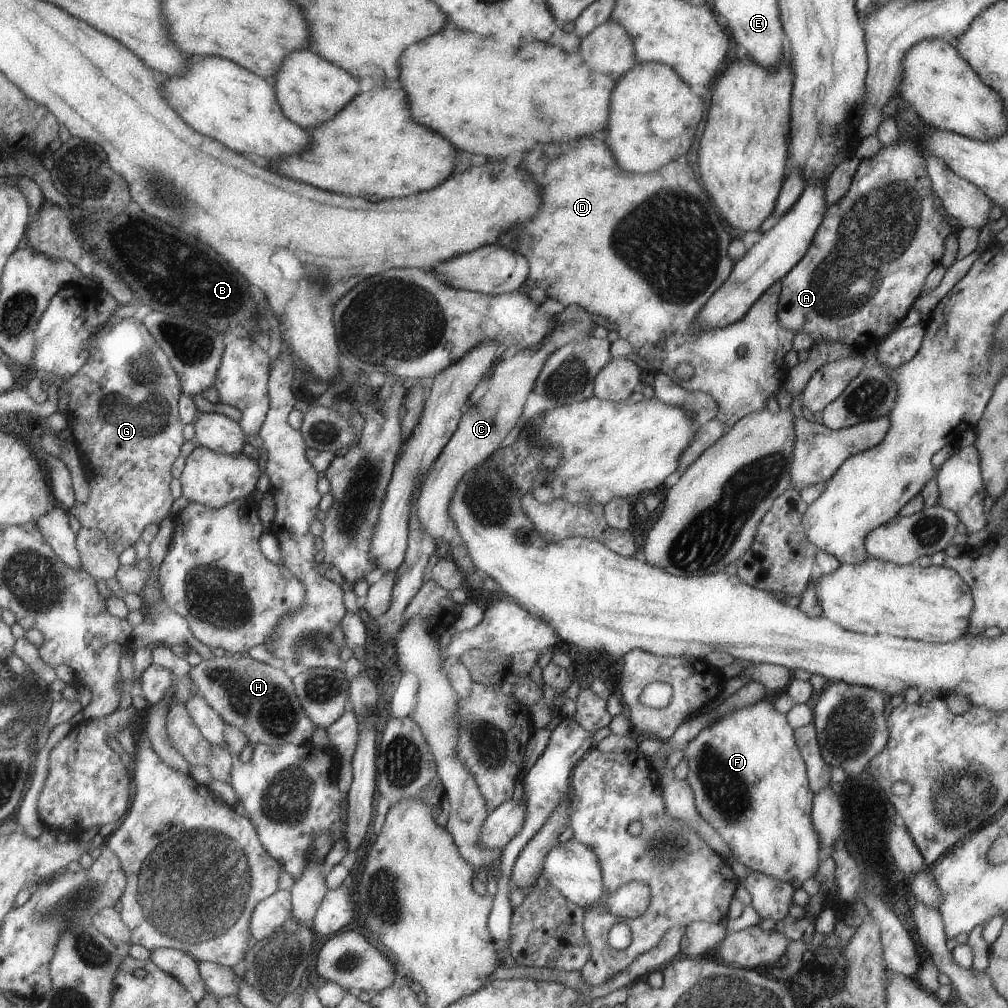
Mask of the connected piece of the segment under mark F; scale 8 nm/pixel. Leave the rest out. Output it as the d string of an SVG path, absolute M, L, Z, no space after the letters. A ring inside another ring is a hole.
M771 698L755 701L750 705L733 709L712 721L709 721L704 728L701 728L694 739L690 740L685 748L683 748L683 757L686 758L688 764L688 773L686 781L691 788L694 803L697 812L700 814L709 826L723 838L723 840L731 847L733 854L736 856L737 862L741 863L747 870L760 872L761 874L773 877L783 882L799 881L802 883L805 879L814 876L813 872L816 869L817 863L821 860L822 855L820 846L817 840L817 835L813 830L811 822L812 800L814 792L809 788L808 778L806 775L806 766L801 758L799 749L794 741L793 729L787 722L783 713L777 712L773 706Z

